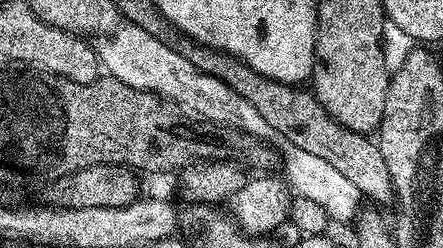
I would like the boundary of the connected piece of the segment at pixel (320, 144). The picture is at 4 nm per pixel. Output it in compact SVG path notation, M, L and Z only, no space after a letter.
M185 35L175 38L172 44L178 54L184 55L198 70L220 79L225 85L243 95L244 99L248 99L256 111L271 124L275 134L286 137L285 140L289 144L300 147L302 151L311 152L312 155L327 160L336 171L340 171L340 175L345 175L369 202L380 207L395 204L392 175L388 175L388 163L384 163L384 155L377 140L371 139L367 134L345 129L329 114L311 90L262 76L238 57L209 48Z

